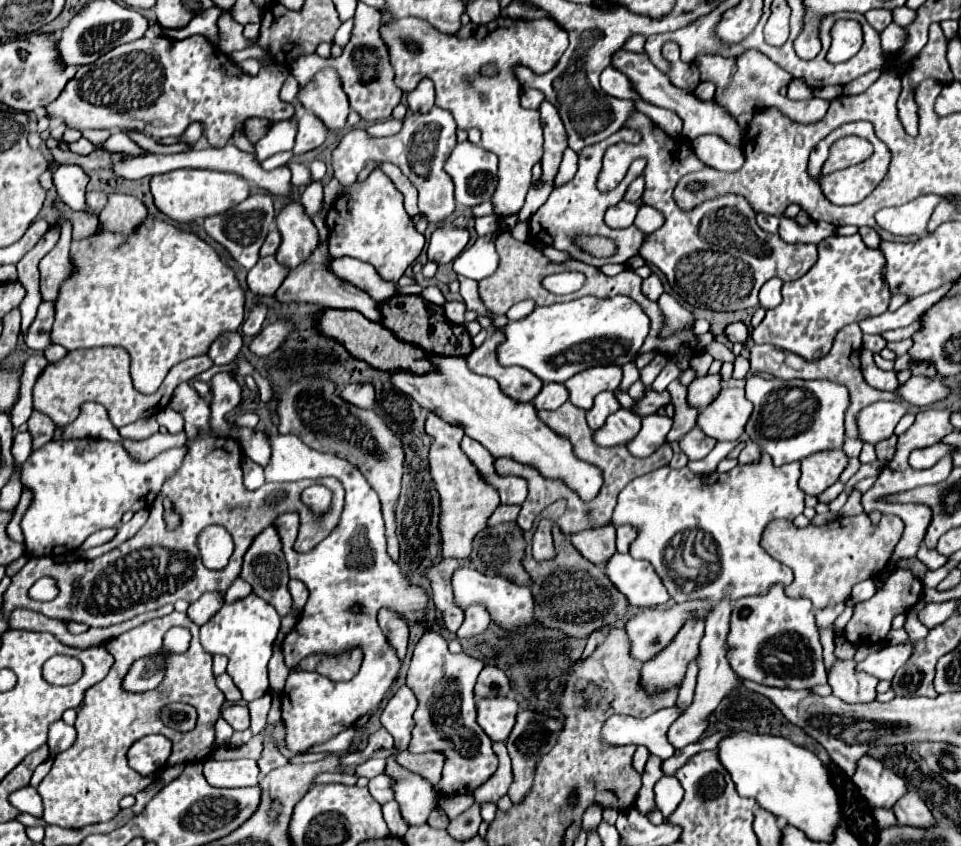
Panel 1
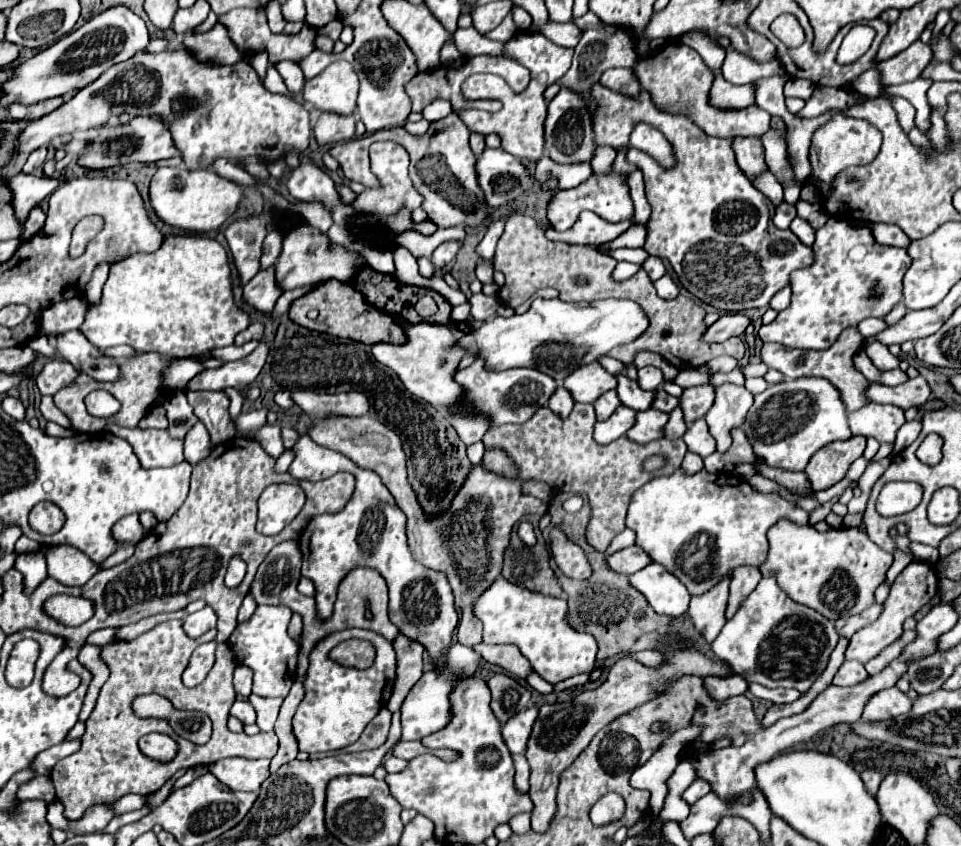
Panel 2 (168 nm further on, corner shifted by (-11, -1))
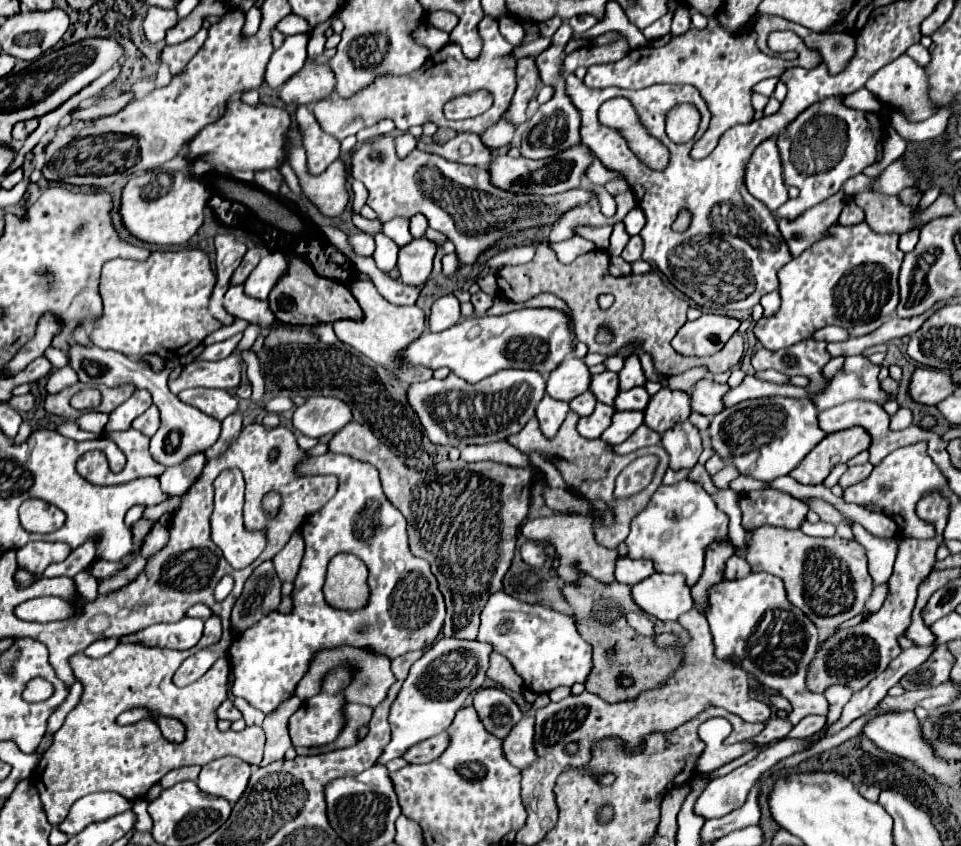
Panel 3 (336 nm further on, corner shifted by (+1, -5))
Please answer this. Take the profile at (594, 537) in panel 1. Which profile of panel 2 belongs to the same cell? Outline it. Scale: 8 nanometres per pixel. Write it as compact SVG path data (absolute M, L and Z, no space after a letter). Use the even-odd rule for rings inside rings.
M640 546L624 548L624 550L608 556L606 560L608 560L608 566L610 566L614 572L626 574L626 576L632 576L634 572L646 568L646 564L652 562L652 558L650 558Z

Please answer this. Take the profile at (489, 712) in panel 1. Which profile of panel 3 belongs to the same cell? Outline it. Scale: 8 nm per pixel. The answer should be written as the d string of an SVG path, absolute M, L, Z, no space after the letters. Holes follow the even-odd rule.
M524 716L512 730L510 734L502 740L504 746L504 756L506 760L516 766L516 768L526 768L536 760L534 754L534 744L532 744L532 736L534 736L534 716Z

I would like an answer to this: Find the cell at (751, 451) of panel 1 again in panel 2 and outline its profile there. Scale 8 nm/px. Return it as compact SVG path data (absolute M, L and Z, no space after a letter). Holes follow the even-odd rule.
M760 460L760 474L778 482L778 484L784 484L788 490L796 490L798 494L810 494L814 498L814 492L810 490L806 472L786 472L782 468L770 468Z

